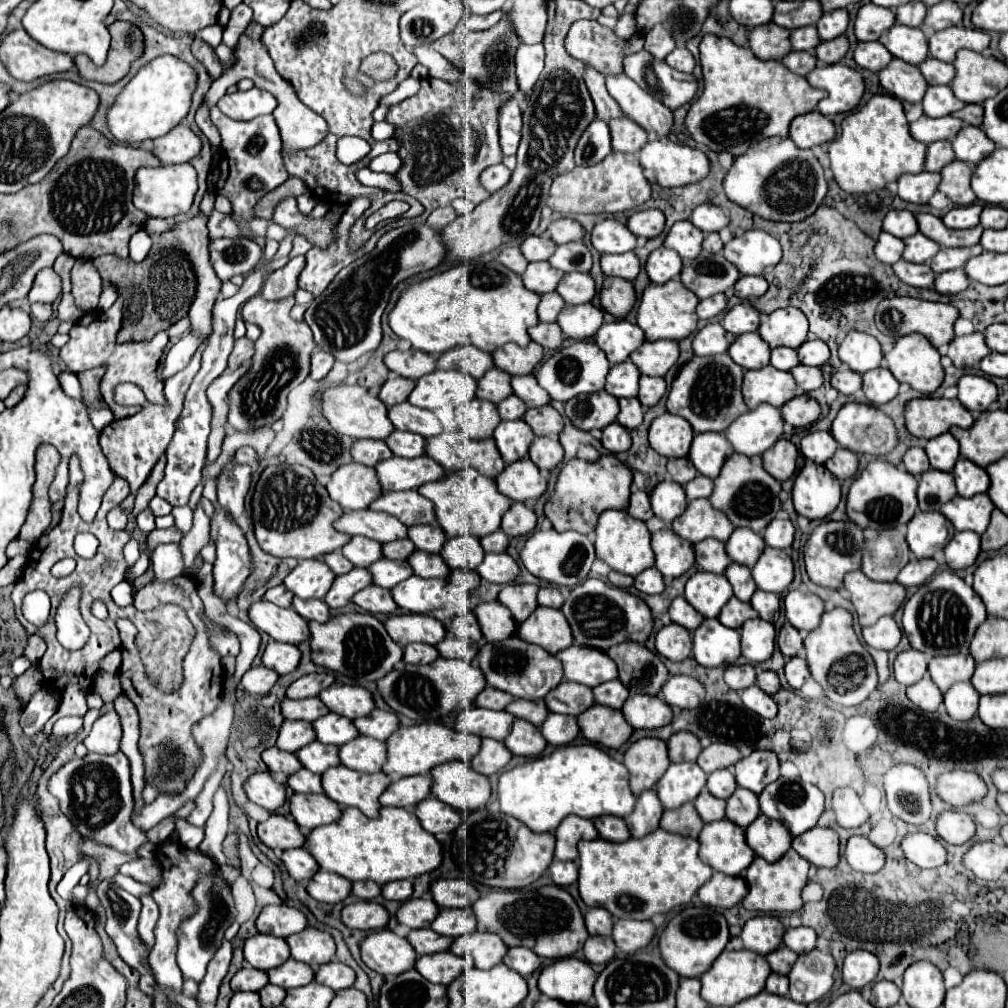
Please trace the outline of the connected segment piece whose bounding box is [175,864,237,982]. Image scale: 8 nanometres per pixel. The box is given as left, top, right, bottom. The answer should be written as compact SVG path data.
M213 864L211 872L205 872L199 876L195 888L191 890L191 898L195 900L197 910L191 918L183 918L175 932L177 944L179 944L177 964L185 978L193 978L199 982L205 976L205 968L207 968L209 960L213 958L213 954L219 950L219 946L223 942L223 932L237 920L237 910L233 904L231 886L221 878L217 864Z

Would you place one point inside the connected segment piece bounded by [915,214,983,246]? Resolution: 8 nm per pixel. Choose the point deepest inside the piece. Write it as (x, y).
(931, 226)

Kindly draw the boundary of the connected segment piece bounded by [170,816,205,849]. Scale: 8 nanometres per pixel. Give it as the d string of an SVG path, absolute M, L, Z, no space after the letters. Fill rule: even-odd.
M170 816L175 822L175 829L179 834L179 842L187 848L198 848L205 837L203 827L196 827L183 819L178 819Z

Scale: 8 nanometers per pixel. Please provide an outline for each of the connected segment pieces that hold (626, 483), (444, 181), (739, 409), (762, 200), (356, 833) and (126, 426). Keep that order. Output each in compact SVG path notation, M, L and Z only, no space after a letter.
M603 454L599 456L597 462L571 458L559 472L555 494L545 504L545 516L551 520L557 532L575 530L581 534L591 534L603 510L607 508L627 510L631 480L633 480L631 470L613 454Z
M425 78L413 98L389 108L385 122L395 126L395 140L399 142L397 154L403 162L395 178L405 194L415 196L425 206L425 212L415 218L415 222L427 220L435 208L451 204L459 196L467 196L475 204L489 198L489 192L479 186L479 174L487 166L501 162L497 106L509 96L511 94L493 94L481 88L481 98L469 98L449 82Z
M715 354L715 356L693 356L677 374L677 378L671 384L671 392L667 396L667 410L671 414L683 416L691 426L693 432L723 432L725 426L729 426L735 418L739 418L741 414L745 414L745 410L749 410L743 402L741 396L741 380L743 380L743 368L739 364L735 364L731 360L731 356L725 354Z
M765 138L737 156L723 180L731 202L773 222L799 222L815 214L827 194L823 168L811 150L801 150L791 138Z
M345 808L339 820L313 828L305 846L321 870L341 874L349 882L373 880L379 886L393 880L417 878L441 864L439 842L407 808L381 808L377 818L367 818L357 808Z
M209 336L203 340L203 344L199 346L199 350L193 354L193 358L189 360L189 364L179 370L177 374L173 374L171 378L165 380L165 396L167 396L167 406L165 408L159 408L159 406L153 406L149 402L143 404L143 410L131 418L123 418L123 420L115 420L113 424L109 424L103 432L101 432L101 448L109 460L109 466L111 470L125 478L129 482L129 488L131 488L131 496L125 498L121 502L121 508L125 512L129 512L133 508L133 494L137 492L137 488L147 480L149 472L153 470L153 466L157 464L157 460L165 454L171 438L173 438L173 432L175 432L175 422L181 414L181 406L183 406L183 400L185 400L185 394L195 378L195 374L199 372L201 368L201 356L205 352L209 344Z

